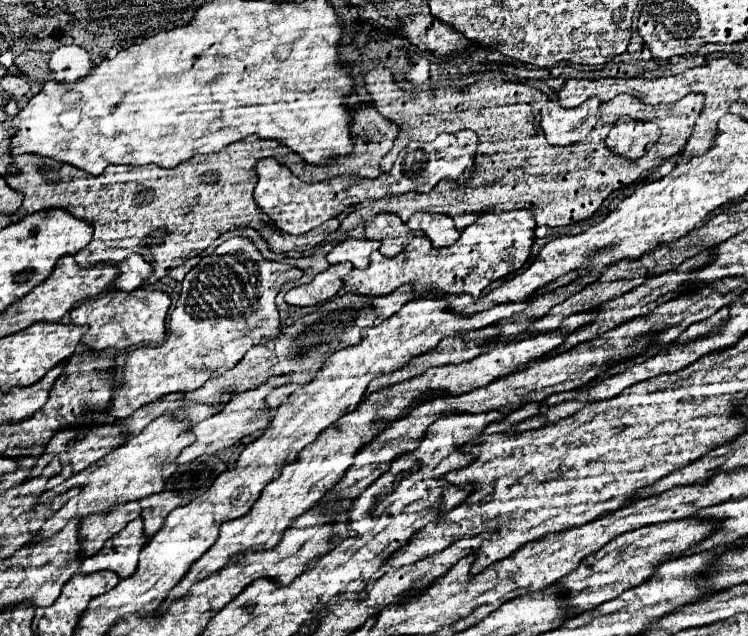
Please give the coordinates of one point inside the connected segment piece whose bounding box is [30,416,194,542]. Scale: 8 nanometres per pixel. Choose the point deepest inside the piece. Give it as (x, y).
(145, 463)

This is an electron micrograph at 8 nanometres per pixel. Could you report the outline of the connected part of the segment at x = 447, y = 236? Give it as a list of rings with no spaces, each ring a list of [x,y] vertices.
[[[416,212],[408,220],[408,228],[410,230],[422,230],[430,238],[430,242],[438,248],[452,246],[460,238],[460,232],[454,226],[454,218],[448,214]]]

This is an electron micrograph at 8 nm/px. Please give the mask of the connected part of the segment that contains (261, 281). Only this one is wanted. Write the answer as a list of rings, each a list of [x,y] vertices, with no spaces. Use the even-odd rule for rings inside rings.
[[[234,236],[222,242],[210,256],[204,256],[198,262],[198,266],[194,266],[182,280],[182,292],[170,314],[166,340],[156,346],[140,346],[128,356],[126,366],[124,366],[122,386],[114,394],[112,406],[108,410],[110,416],[126,418],[134,410],[138,410],[142,404],[154,402],[166,394],[194,392],[200,386],[204,386],[204,382],[212,378],[216,370],[220,368],[226,370],[226,368],[236,366],[242,360],[242,356],[250,350],[250,346],[276,338],[280,334],[276,294],[280,292],[280,286],[284,282],[300,280],[302,274],[304,272],[296,266],[266,260],[250,238]]]

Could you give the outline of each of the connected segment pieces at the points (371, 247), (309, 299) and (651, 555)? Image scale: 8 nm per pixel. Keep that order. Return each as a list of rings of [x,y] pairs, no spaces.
[[[344,240],[338,244],[326,260],[330,264],[340,264],[340,262],[352,262],[354,268],[366,268],[370,264],[370,254],[380,248],[380,242],[376,240]]]
[[[330,266],[326,272],[318,274],[310,284],[292,288],[286,294],[286,302],[292,306],[316,306],[334,298],[340,288],[344,288],[340,266]]]
[[[688,516],[684,520],[680,518],[680,522],[664,522],[632,530],[632,534],[622,534],[596,554],[584,558],[574,572],[564,576],[560,580],[562,590],[578,612],[594,610],[598,604],[620,596],[624,590],[638,586],[640,582],[646,582],[660,562],[666,562],[670,556],[680,556],[684,550],[690,550],[690,546],[696,546],[696,542],[700,542],[700,538],[704,538],[712,526],[716,526],[716,522],[696,522],[696,518]]]

